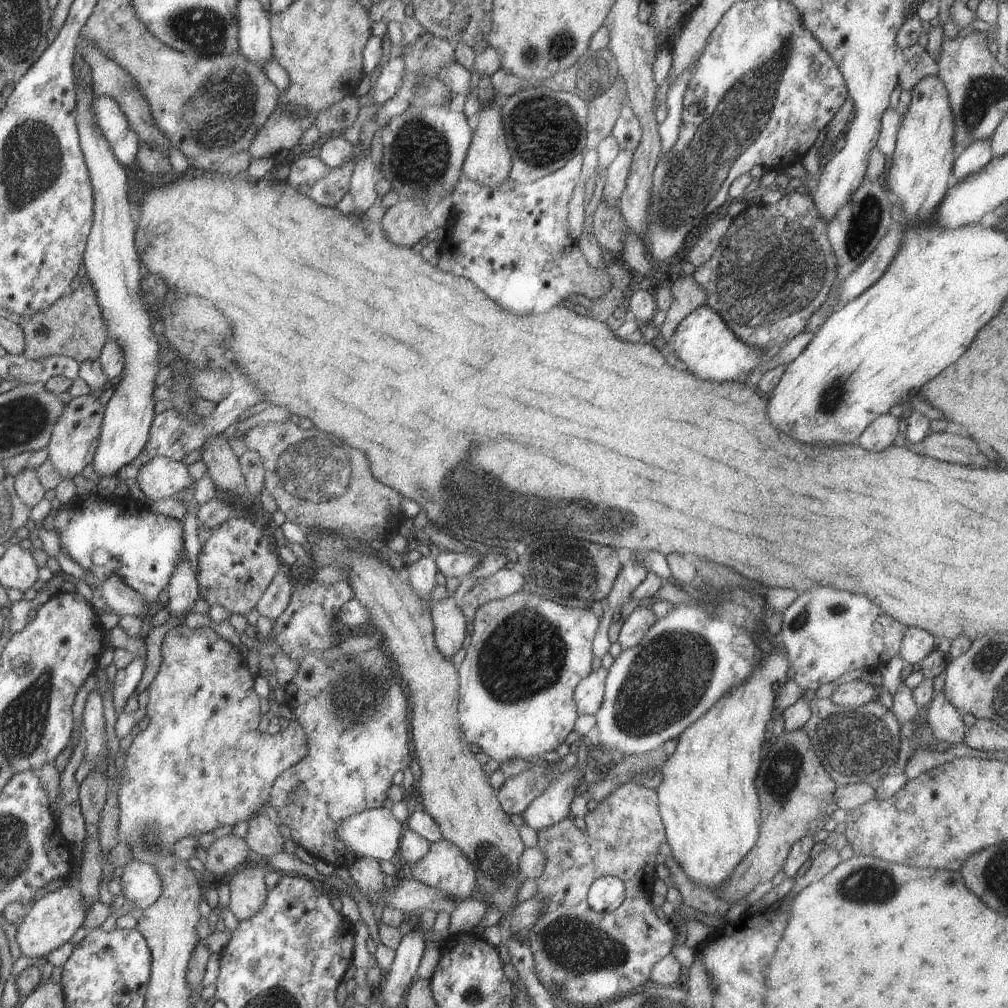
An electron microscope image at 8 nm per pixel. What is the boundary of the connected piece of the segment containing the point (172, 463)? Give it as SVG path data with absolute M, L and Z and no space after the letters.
M156 457L142 465L137 482L144 494L144 501L153 501L176 496L195 479L190 476L184 462Z

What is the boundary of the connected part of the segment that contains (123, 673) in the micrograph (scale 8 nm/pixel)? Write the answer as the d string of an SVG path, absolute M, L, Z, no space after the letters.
M134 655L134 660L126 668L118 669L115 675L112 688L112 699L117 713L122 712L130 694L132 694L144 674L146 658Z

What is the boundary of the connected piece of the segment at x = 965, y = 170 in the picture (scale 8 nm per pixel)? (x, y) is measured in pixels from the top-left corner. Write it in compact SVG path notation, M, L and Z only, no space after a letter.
M980 138L980 140L968 144L968 148L964 148L955 157L953 174L956 176L956 180L964 180L966 176L980 172L992 158L991 138Z

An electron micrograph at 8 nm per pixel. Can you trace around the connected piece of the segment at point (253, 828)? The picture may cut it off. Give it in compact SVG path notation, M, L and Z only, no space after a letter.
M264 812L255 815L248 822L249 830L245 839L252 850L253 859L261 856L270 859L274 854L284 852L286 839L280 835L278 826L270 821Z

